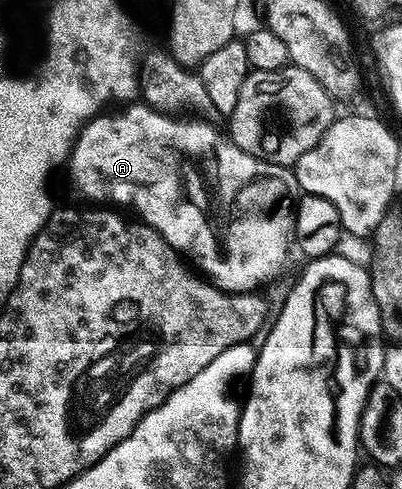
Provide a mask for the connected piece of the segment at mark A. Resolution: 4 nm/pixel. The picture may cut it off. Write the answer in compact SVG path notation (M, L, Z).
M142 101L123 107L126 108L123 111L116 112L115 115L106 115L107 113L95 115L78 135L78 140L75 141L68 160L70 179L74 182L75 189L84 198L94 199L90 201L98 205L107 203L117 205L119 208L131 207L135 211L133 214L141 222L147 223L152 229L156 229L156 233L160 233L160 237L164 237L164 241L168 241L168 245L172 245L174 251L177 251L179 255L189 260L209 282L213 283L215 287L219 287L221 291L229 291L236 295L245 295L247 293L257 292L259 289L262 289L258 287L272 282L281 273L282 266L286 263L286 254L289 253L290 247L292 251L291 232L294 230L294 208L296 206L296 194L294 195L296 184L293 170L289 166L280 163L269 163L268 161L257 159L248 153L244 153L235 143L227 141L223 137L223 134L221 137L212 126L206 123L197 123L199 121L197 118L173 117L171 114L162 114L146 106Z

